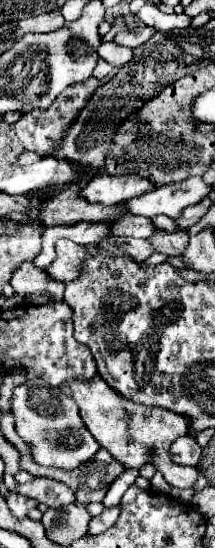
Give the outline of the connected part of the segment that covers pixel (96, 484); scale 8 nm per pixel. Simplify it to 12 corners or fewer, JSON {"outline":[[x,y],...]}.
{"outline":[[27,447],[20,470],[66,483],[76,501],[102,501],[126,471],[106,449],[74,471],[34,463]]}

